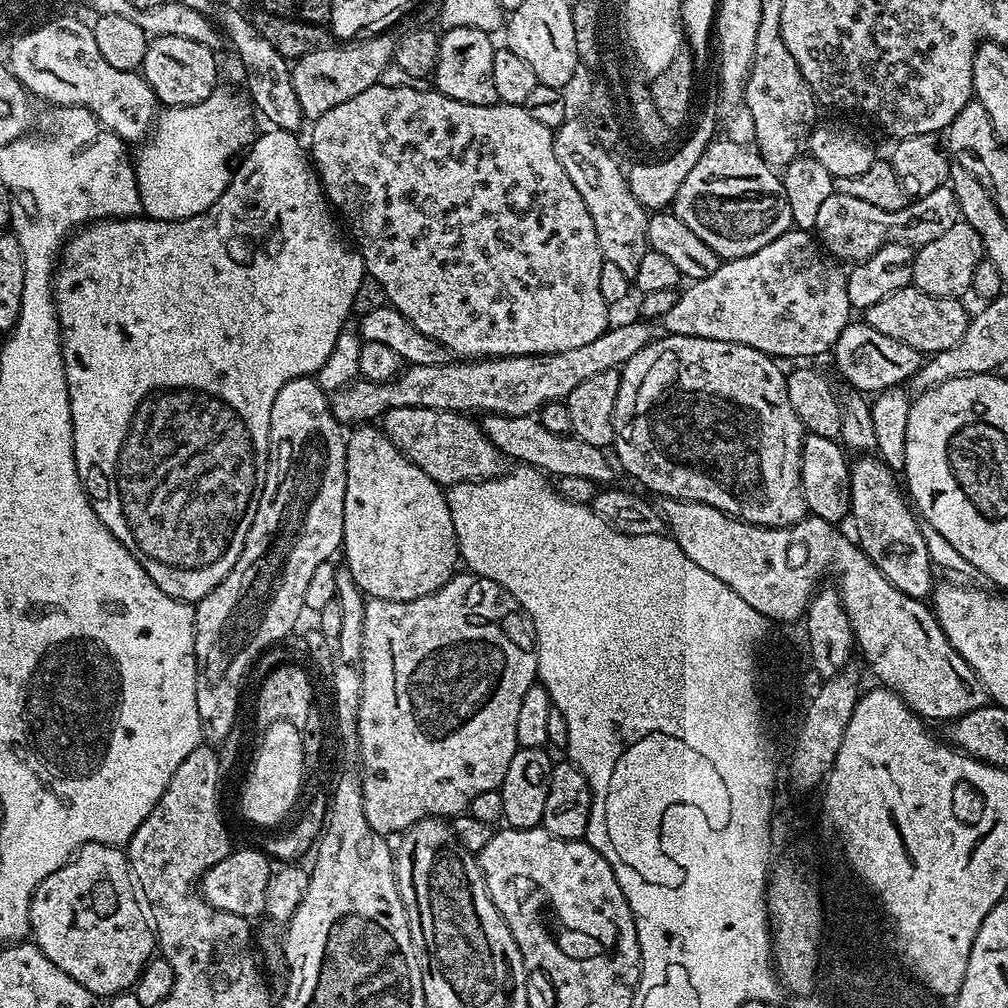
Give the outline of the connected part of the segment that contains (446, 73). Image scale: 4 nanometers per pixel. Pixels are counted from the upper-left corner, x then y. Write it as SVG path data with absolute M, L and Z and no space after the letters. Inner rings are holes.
M450 28L440 36L438 46L438 62L434 73L435 91L443 96L454 98L458 102L466 102L474 106L490 106L498 101L498 89L494 86L494 54L497 45L492 44L493 37L477 28Z

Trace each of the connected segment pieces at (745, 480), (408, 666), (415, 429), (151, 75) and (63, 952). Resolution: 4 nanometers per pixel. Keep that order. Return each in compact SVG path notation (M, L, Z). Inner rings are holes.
M664 334L664 335L661 335L661 337L662 337L662 338L661 338L661 340L660 340L660 337L659 337L659 338L656 338L656 339L653 339L653 341L652 341L652 343L651 343L651 344L647 344L647 346L645 346L645 348L643 348L643 349L642 349L642 350L638 350L638 354L634 354L634 358L630 358L630 359L629 359L629 360L628 360L628 361L626 361L626 363L625 363L625 364L624 364L624 365L622 365L622 367L621 367L621 368L620 368L620 369L619 369L619 374L620 374L620 390L621 390L621 393L624 393L624 394L628 394L628 392L636 392L636 417L634 417L634 418L633 418L633 420L632 420L632 424L631 424L631 422L630 422L630 421L628 421L628 419L630 419L630 418L631 418L631 416L632 416L632 408L631 408L631 406L630 406L630 405L628 405L628 404L627 404L627 402L626 402L626 400L627 400L627 399L624 399L624 398L621 398L621 399L619 399L619 400L617 400L617 401L616 401L616 409L615 409L615 410L614 410L614 414L613 414L613 415L612 415L612 419L613 419L613 421L614 421L614 423L613 423L613 425L612 425L612 434L613 434L613 437L614 437L614 449L615 449L615 448L616 448L616 456L617 456L617 457L616 457L616 456L615 456L615 459L616 459L616 460L617 460L617 461L618 461L618 464L619 464L619 460L618 460L618 459L620 459L620 464L621 464L621 466L622 466L622 467L624 467L624 468L625 468L625 470L626 470L626 471L628 471L628 472L629 472L629 474L630 474L630 475L632 475L632 476L633 476L633 478L634 478L634 479L636 479L636 480L637 480L637 482L638 482L638 483L640 483L640 484L641 484L641 486L642 486L642 487L644 487L644 488L649 488L649 490L650 490L650 491L652 491L652 492L657 492L657 494L658 494L658 495L657 495L657 497L660 497L660 498L667 498L667 499L669 499L669 500L689 500L689 501L690 501L690 502L702 502L702 503L703 503L703 504L705 504L705 505L706 505L706 506L714 506L714 507L715 507L715 508L717 508L717 509L718 509L718 510L722 510L722 511L723 511L723 512L724 512L724 513L726 513L726 515L728 515L728 516L737 516L737 517L738 517L738 519L739 519L739 520L744 520L744 521L746 521L746 522L747 522L747 524L757 524L757 525L758 525L758 526L762 526L762 527L763 527L763 528L788 528L788 527L790 527L790 526L791 526L791 524L797 524L797 522L799 522L799 521L800 521L800 520L803 520L803 519L804 519L804 517L805 517L805 516L807 516L807 515L809 515L809 510L808 510L808 507L807 507L807 506L806 506L806 498L805 498L805 497L804 497L804 495L803 495L803 494L802 494L802 478L801 478L801 477L800 477L800 451L801 451L801 450L802 450L802 442L803 442L803 441L804 441L804 437L805 437L805 435L806 435L806 433L805 433L805 430L804 430L804 427L803 427L803 426L802 426L802 422L801 422L801 421L800 421L800 419L799 419L799 418L798 418L798 414L794 414L794 406L790 406L790 398L789 398L789 397L788 397L788 381L787 381L787 379L786 379L786 372L785 372L785 369L783 369L783 370L782 370L782 369L780 369L780 368L779 368L779 366L778 366L778 365L780 365L780 364L779 364L779 363L777 363L777 361L776 361L776 360L775 360L775 359L773 359L773 357L771 357L771 356L769 356L769 355L768 355L768 354L766 354L766 353L762 353L762 352L759 352L759 351L758 351L758 350L756 350L756 349L752 349L752 348L751 348L751 347L750 347L750 346L748 346L748 345L740 345L740 344L739 344L739 343L738 343L738 342L726 342L726 341L712 341L712 340L711 340L711 339L710 339L710 338L698 338L698 337L680 337L680 336L673 336L673 335L669 335L669 334Z
M467 570L451 576L438 590L413 600L373 600L364 605L362 622L362 698L356 719L356 744L360 748L360 768L358 775L362 786L362 810L366 812L366 822L381 836L391 837L391 832L403 834L420 820L429 818L455 818L467 813L470 802L486 790L497 790L510 758L517 750L516 731L518 730L518 709L522 707L522 697L532 684L537 683L536 636L532 632L532 620L524 612L518 601L498 582L482 578Z
M402 406L384 413L382 431L407 460L414 462L436 484L451 486L467 480L490 480L506 468L505 457L486 438L483 427L472 420L475 419L458 412Z
M154 36L148 42L142 75L161 105L169 108L194 106L217 91L216 55L213 49L202 46L202 42L190 42L190 38Z
M83 844L68 863L63 864L58 870L54 870L54 874L47 876L38 886L36 893L32 895L28 922L31 939L42 950L42 954L46 954L46 958L50 958L50 962L54 962L54 966L58 966L58 970L70 974L70 978L74 978L74 982L78 982L78 986L86 986L86 990L90 990L101 998L117 996L120 992L129 991L140 977L140 971L144 969L144 965L153 959L158 948L156 933L150 927L149 917L142 907L142 900L133 881L132 868L128 865L125 849L114 844Z

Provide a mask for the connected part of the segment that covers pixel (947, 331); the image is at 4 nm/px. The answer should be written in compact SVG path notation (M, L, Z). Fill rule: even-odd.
M915 286L902 290L894 290L882 302L874 302L874 306L863 309L863 323L874 326L874 330L886 334L886 338L894 338L894 342L902 342L906 346L914 346L922 354L933 354L949 350L968 329L970 312L960 305L959 299L951 296L931 296Z

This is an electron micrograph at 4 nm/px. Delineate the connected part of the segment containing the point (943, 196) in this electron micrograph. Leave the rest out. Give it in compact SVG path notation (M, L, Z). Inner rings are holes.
M949 185L939 187L931 194L915 197L905 203L902 210L892 212L881 210L862 198L833 190L818 209L814 232L830 256L842 262L848 260L850 264L857 264L868 260L889 242L914 248L934 242L940 235L946 234L951 226L959 223L960 219L957 198Z

